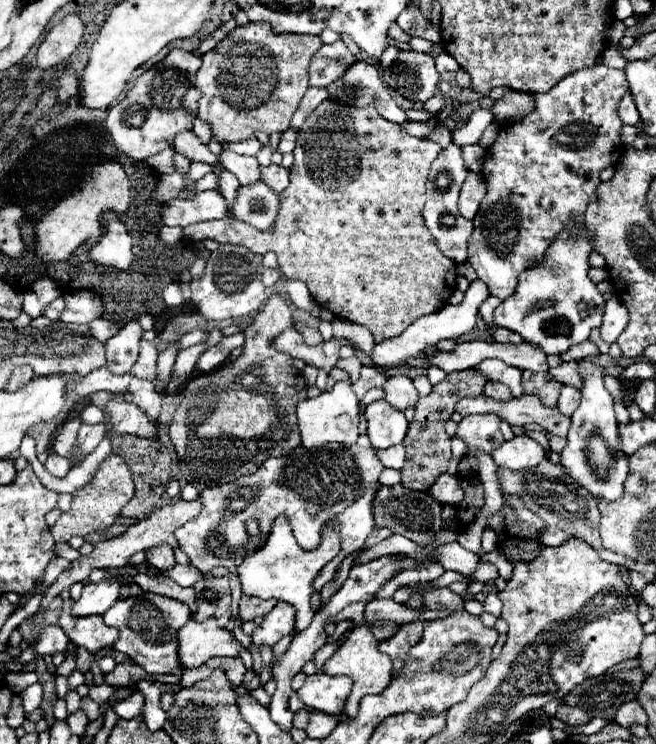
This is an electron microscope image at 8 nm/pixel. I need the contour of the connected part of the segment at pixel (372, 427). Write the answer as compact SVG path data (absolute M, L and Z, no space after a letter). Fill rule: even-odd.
M375 401L365 409L367 435L377 449L387 449L403 443L407 433L407 419L385 401Z

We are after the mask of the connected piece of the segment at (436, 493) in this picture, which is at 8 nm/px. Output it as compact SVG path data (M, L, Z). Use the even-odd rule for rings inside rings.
M443 473L435 479L433 487L429 489L429 495L433 495L433 499L437 499L439 503L459 503L463 499L463 491L457 477L449 473Z

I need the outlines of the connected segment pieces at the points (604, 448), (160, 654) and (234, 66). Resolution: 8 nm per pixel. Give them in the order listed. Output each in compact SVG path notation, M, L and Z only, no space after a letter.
M579 359L577 363L581 367L581 379L583 379L581 403L579 403L577 411L571 415L573 423L571 423L571 429L569 429L569 435L567 435L567 447L561 451L561 465L567 469L567 475L571 479L575 479L575 483L579 483L587 491L591 491L591 495L595 495L597 499L603 497L607 501L615 501L615 499L621 499L623 483L629 475L629 465L627 465L625 453L621 451L621 441L619 441L619 435L617 435L617 419L615 419L615 411L613 411L613 397L609 395L609 391L603 385L601 367L593 359Z
M141 593L137 599L117 601L103 619L109 627L119 629L119 637L113 643L115 651L133 657L147 673L175 673L183 675L183 667L177 661L177 631L191 619L187 605L155 593Z
M257 23L235 27L215 49L201 55L203 65L197 71L195 81L197 89L201 91L199 117L211 123L213 135L219 137L221 143L247 139L257 129L263 129L267 135L275 131L285 131L309 87L309 61L319 47L321 41L317 35L275 35L267 25Z

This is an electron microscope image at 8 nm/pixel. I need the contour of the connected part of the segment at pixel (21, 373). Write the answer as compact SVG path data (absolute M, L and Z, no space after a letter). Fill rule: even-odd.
M15 367L7 385L5 385L5 391L15 391L15 389L19 389L19 385L29 383L33 377L35 377L35 373L31 367Z

